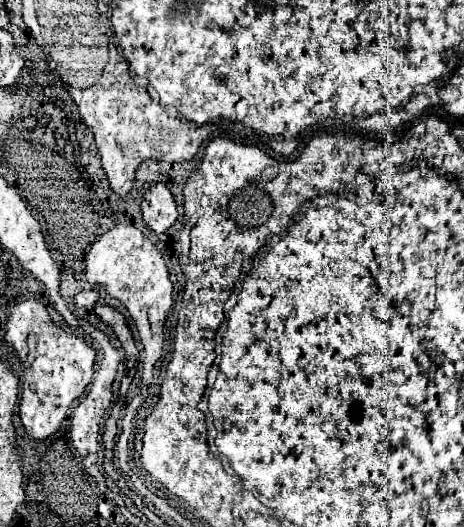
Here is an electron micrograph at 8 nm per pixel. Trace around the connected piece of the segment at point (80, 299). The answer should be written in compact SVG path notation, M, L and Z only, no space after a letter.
M88 288L88 290L80 290L78 294L76 294L76 298L74 298L74 302L76 302L76 306L80 306L80 308L86 308L86 310L90 310L96 302L98 302L98 290L96 288Z

